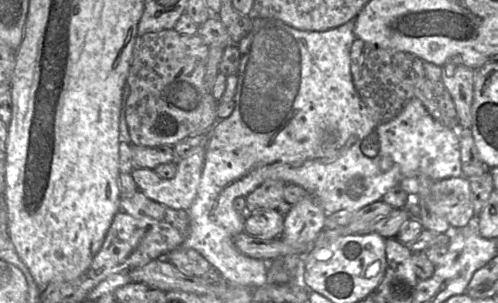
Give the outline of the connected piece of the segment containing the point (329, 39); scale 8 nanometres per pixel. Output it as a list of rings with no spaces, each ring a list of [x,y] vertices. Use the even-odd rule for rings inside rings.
[[[252,16],[251,31],[238,43],[240,63],[236,74],[236,91],[232,99],[235,104],[234,110],[230,116],[218,120],[211,130],[209,130],[197,196],[188,210],[190,224],[189,236],[179,247],[181,249],[192,249],[203,256],[210,263],[211,268],[220,272],[229,285],[260,287],[267,283],[268,263],[264,260],[251,258],[242,254],[234,244],[235,237],[244,232],[245,221],[249,214],[247,214],[247,212],[238,213],[233,205],[236,198],[246,198],[246,196],[252,193],[266,180],[276,179],[286,183],[300,185],[306,189],[309,195],[311,195],[315,202],[321,207],[326,217],[328,217],[340,210],[346,210],[353,214],[369,204],[382,200],[382,197],[392,187],[398,185],[404,178],[426,176],[433,181],[438,181],[441,179],[460,178],[463,175],[458,130],[450,129],[433,118],[420,99],[412,98],[409,100],[401,112],[388,122],[377,123],[373,120],[370,115],[370,109],[365,107],[362,103],[352,80],[350,50],[352,43],[356,39],[354,25],[355,20],[350,20],[339,27],[326,31],[303,31],[295,29],[278,19]],[[325,129],[330,129],[334,132],[335,138],[333,141],[323,141]],[[384,156],[388,156],[392,159],[391,168],[385,172],[381,171],[379,167],[380,160]]]

